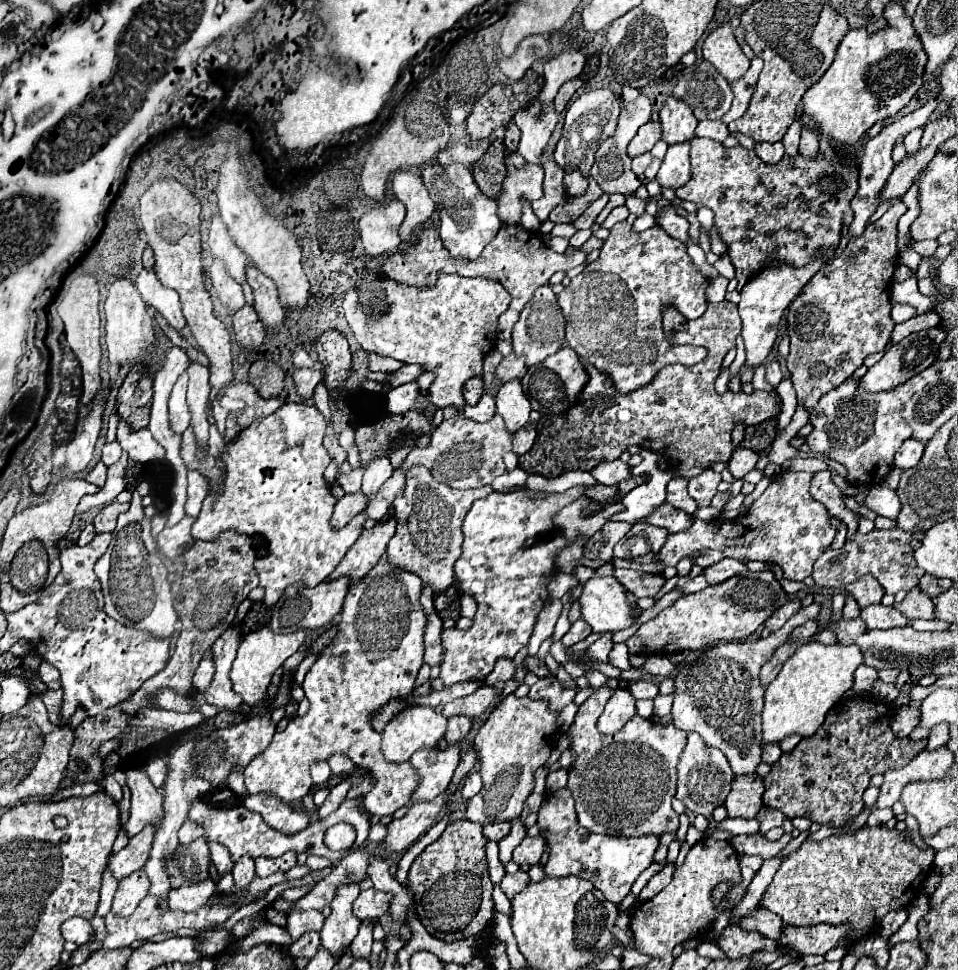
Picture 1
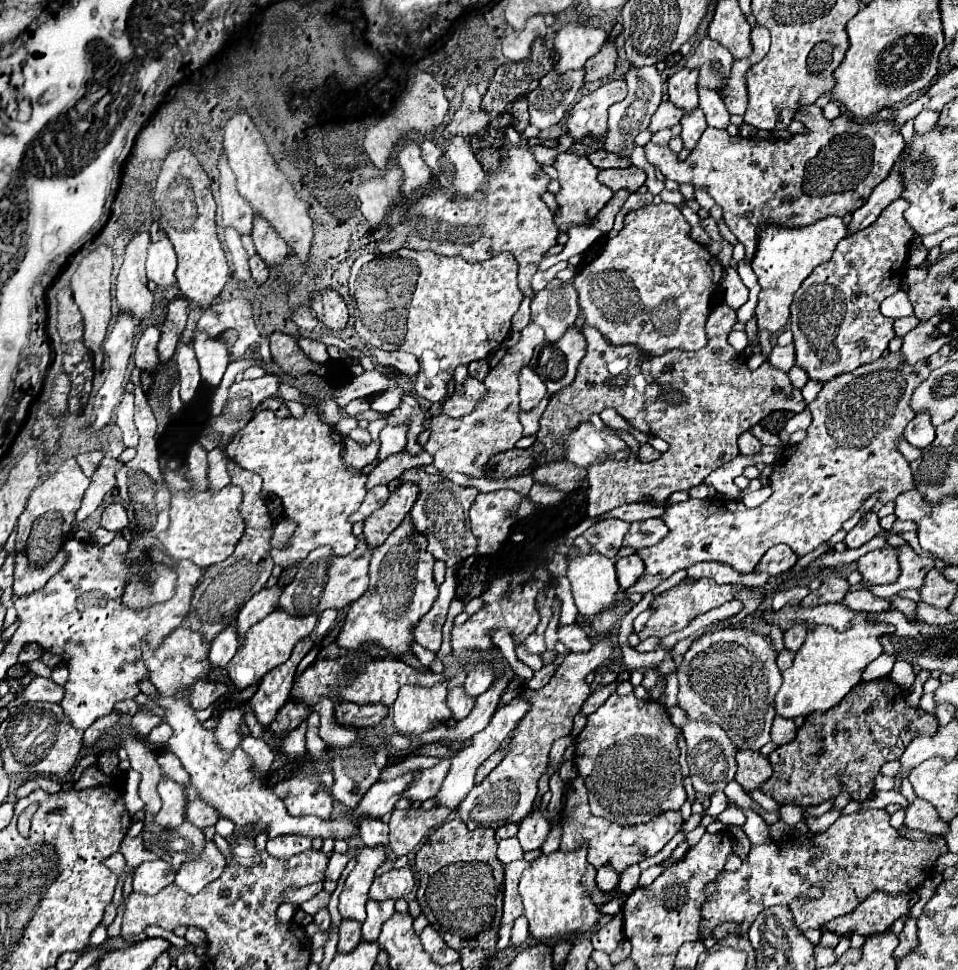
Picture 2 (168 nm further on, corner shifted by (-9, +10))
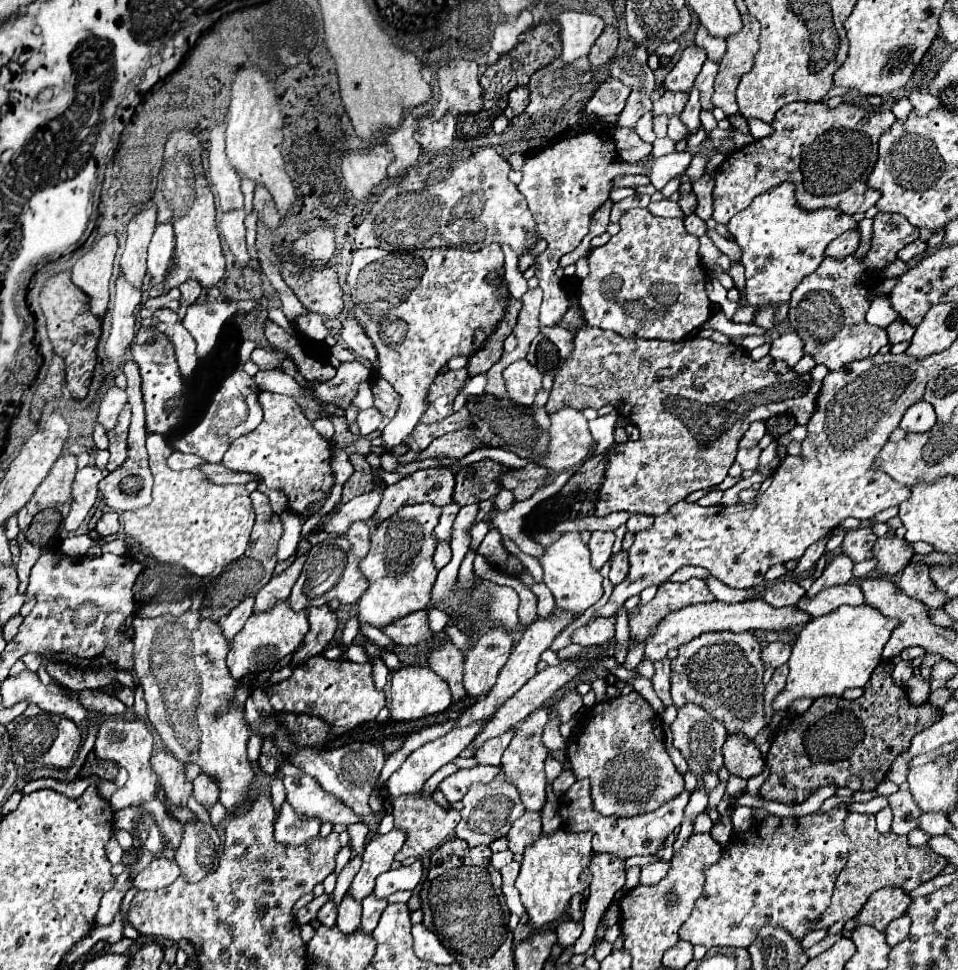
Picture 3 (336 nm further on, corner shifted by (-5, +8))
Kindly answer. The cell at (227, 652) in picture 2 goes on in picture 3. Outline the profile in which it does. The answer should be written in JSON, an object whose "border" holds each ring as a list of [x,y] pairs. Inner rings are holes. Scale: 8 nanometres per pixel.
{"border":[[[253,595],[251,597],[247,597],[239,607],[235,607],[225,619],[221,619],[219,621],[219,627],[221,627],[221,631],[223,631],[223,635],[225,635],[225,639],[231,643],[233,641],[233,637],[243,629],[243,625],[245,625],[245,621],[253,615]]]}

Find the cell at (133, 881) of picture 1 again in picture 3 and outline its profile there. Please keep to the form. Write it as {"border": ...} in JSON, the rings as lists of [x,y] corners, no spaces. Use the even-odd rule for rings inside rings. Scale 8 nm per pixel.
{"border":[[[153,859],[135,879],[133,887],[139,891],[157,891],[161,887],[169,887],[181,875],[175,861]]]}

